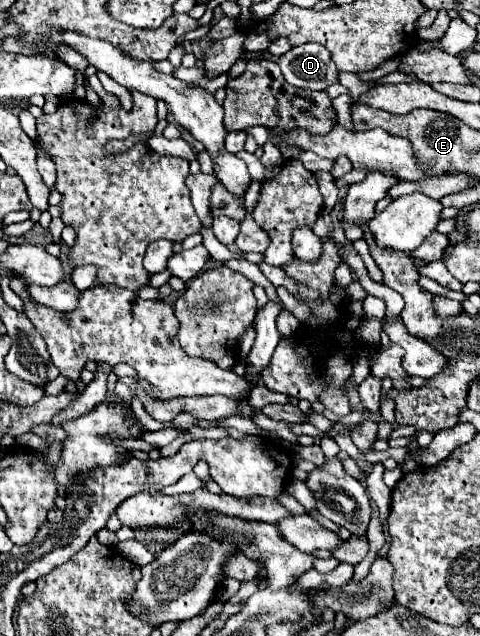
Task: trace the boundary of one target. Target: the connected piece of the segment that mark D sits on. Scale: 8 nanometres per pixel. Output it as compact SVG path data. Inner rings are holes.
M319 43L291 47L277 59L277 63L287 83L299 89L323 91L325 87L337 83L339 71L331 61L331 53Z

